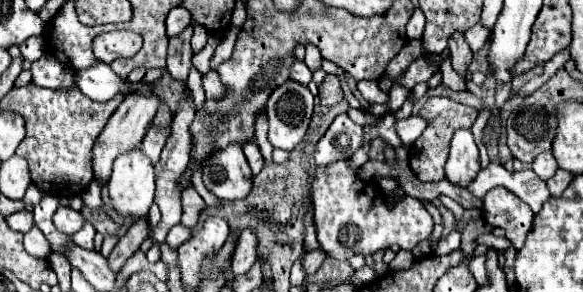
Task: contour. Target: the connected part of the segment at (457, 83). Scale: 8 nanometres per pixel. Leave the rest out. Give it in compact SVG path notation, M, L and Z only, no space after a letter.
M450 57L446 58L440 68L442 83L454 91L468 91L466 81L459 76L451 65Z

